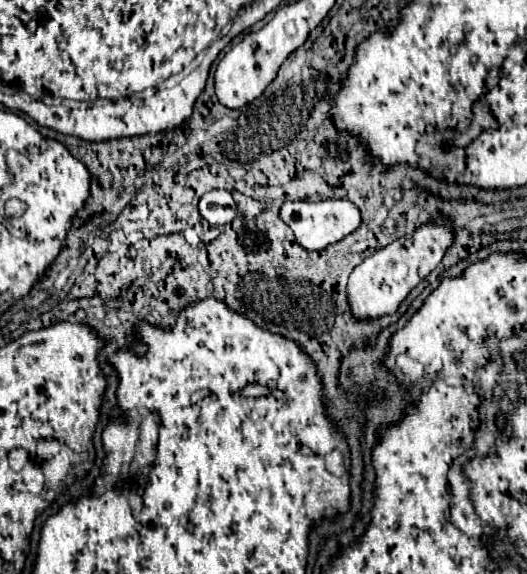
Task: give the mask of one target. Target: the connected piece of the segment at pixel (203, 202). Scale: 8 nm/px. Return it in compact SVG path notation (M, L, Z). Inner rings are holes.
M211 190L202 196L198 204L202 218L211 226L223 226L233 222L237 216L237 206L227 190Z

